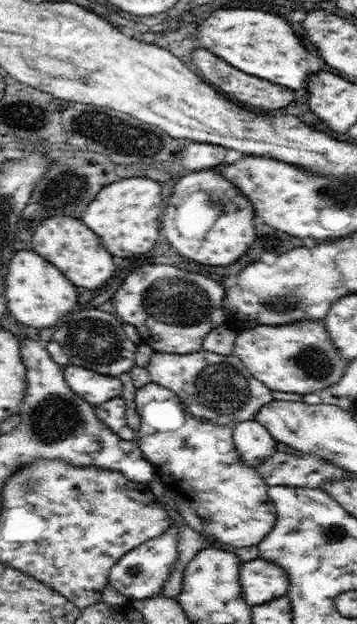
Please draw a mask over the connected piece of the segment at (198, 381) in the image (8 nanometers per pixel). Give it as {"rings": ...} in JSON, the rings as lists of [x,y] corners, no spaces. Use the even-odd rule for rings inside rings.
{"rings":[[[205,349],[186,355],[153,351],[145,369],[152,383],[177,395],[176,401],[181,409],[195,419],[207,420],[215,425],[233,428],[240,421],[255,420],[259,409],[274,400],[272,389],[251,376],[235,354],[218,355]]]}

